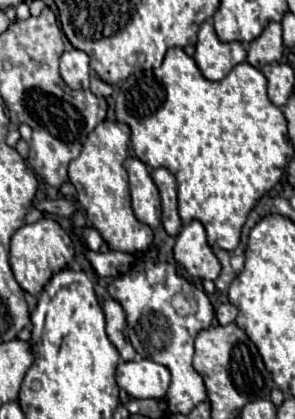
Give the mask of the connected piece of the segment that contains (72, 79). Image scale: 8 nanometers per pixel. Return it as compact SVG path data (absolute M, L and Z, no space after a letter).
M70 50L60 56L60 76L62 80L74 88L88 88L90 86L90 64L88 64L88 54L80 50Z

